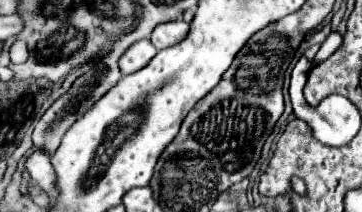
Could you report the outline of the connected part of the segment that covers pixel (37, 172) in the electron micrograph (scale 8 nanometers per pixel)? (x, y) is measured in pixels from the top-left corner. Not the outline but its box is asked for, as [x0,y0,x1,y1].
[27,150,55,196]

